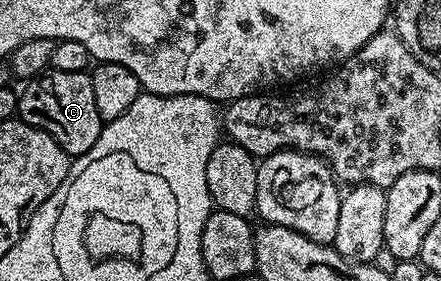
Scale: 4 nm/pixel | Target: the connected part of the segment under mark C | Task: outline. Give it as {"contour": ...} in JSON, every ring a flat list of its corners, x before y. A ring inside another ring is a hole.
{"contour":[[47,70,25,85,18,96,17,115,25,124,43,128,64,149,66,155,77,158,92,150,100,138,104,121,96,108,91,77,86,72,55,72]]}

